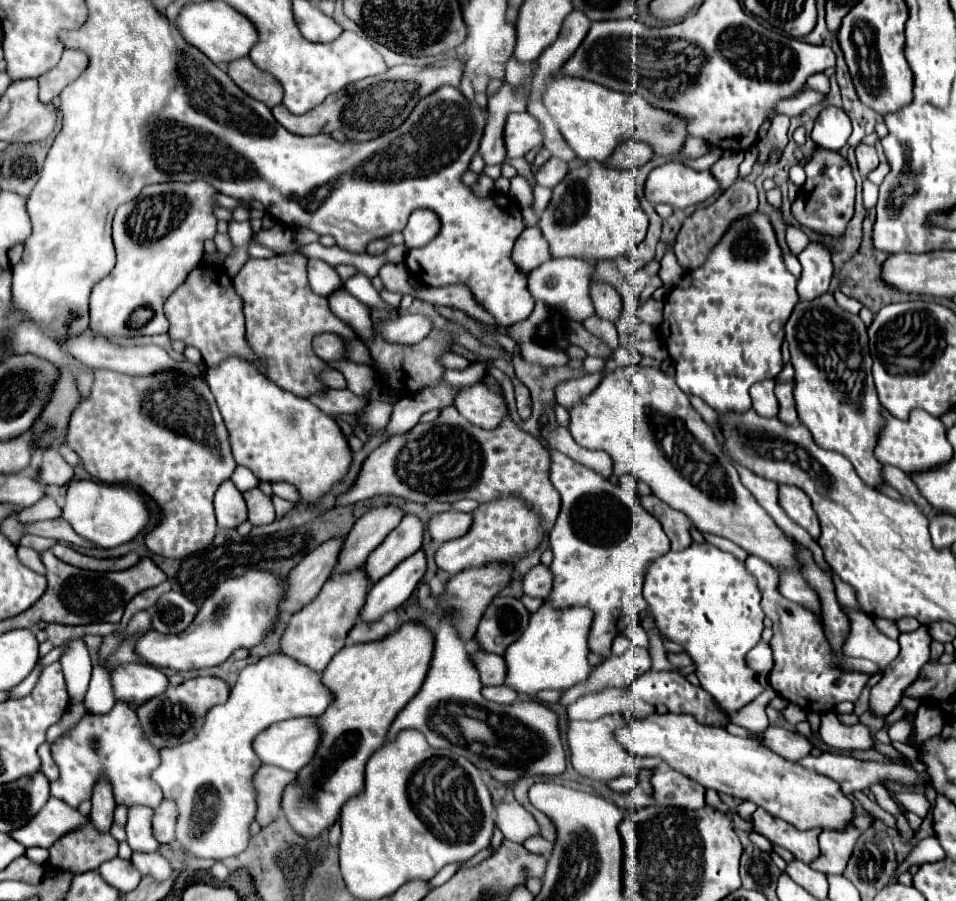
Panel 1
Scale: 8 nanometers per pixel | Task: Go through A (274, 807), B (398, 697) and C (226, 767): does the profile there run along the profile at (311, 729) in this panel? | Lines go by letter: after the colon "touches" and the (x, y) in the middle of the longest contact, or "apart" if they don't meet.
A: touches (279, 767)
B: touches (317, 748)
C: touches (273, 724)

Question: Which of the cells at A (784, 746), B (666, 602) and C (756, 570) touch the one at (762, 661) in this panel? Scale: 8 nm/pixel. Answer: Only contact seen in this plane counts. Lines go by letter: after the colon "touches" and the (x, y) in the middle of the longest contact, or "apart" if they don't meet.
A: apart
B: touches (746, 662)
C: touches (771, 658)

